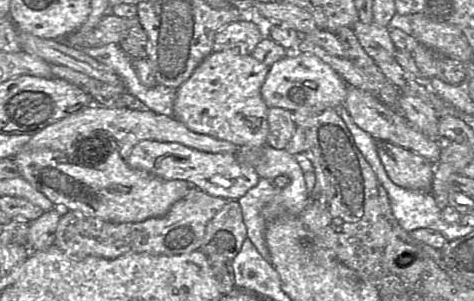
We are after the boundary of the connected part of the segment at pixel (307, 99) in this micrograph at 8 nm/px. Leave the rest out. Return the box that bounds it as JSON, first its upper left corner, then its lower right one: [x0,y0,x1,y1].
[261,51,348,112]

